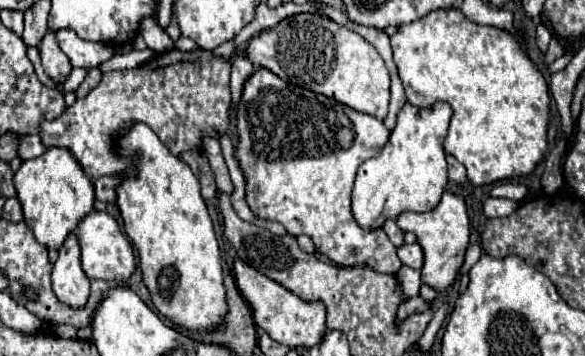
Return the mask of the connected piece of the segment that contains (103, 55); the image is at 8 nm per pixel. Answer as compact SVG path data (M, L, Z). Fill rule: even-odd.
M71 29L55 31L61 51L71 59L73 67L97 67L113 57L113 47L107 43L91 43L79 39Z

